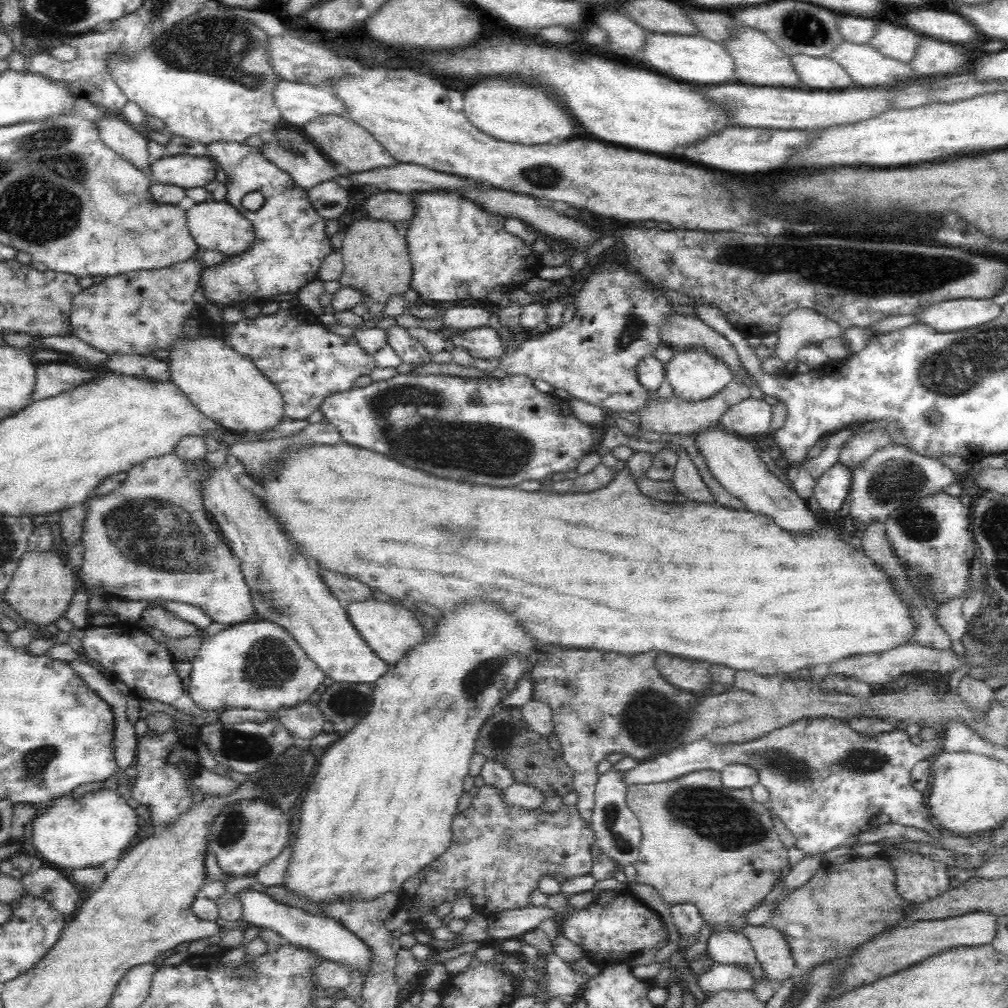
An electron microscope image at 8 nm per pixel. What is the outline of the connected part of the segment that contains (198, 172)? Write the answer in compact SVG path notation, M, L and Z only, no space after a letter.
M191 154L166 155L152 164L152 180L162 184L179 186L183 189L205 187L209 182L216 181L219 162L211 155L192 156Z

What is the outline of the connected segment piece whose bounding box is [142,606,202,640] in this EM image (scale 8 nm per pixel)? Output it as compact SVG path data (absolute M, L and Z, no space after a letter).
M160 606L148 607L144 610L142 619L149 626L161 630L166 640L202 636L202 630L199 627L180 619Z

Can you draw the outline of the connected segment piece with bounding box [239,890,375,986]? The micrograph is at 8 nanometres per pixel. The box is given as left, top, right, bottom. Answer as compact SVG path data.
M248 891L239 893L243 906L242 920L250 925L268 928L278 932L284 942L302 947L312 953L316 953L320 960L340 963L350 969L350 978L360 977L364 983L373 969L373 950L366 942L360 940L351 930L344 928L335 919L315 916L306 913L303 909L287 906L274 901L262 891Z

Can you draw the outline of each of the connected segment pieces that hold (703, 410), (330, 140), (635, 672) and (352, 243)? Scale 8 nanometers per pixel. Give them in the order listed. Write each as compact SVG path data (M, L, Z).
M733 379L718 394L700 402L680 401L676 395L672 395L668 399L658 399L658 397L655 391L649 391L648 404L638 412L638 415L640 415L638 425L659 434L694 435L701 428L708 427L710 424L716 425L720 416L731 406L750 398L750 388L748 385Z
M326 114L314 118L302 126L302 131L323 151L328 160L344 166L352 174L366 174L368 170L391 167L397 163L367 130L345 116Z
M542 646L537 649L537 663L531 671L531 682L533 683L532 698L531 700L540 701L546 704L553 712L554 733L558 737L558 741L562 745L561 756L564 762L572 770L573 773L573 788L578 793L579 799L577 800L577 809L580 816L584 820L591 820L591 816L595 807L595 789L599 780L597 766L600 762L607 759L607 757L616 752L624 752L627 757L640 760L640 758L656 758L660 754L672 751L674 748L680 746L683 735L685 734L690 719L692 718L692 711L694 707L694 696L690 692L678 690L674 686L670 686L668 682L664 682L660 678L660 674L654 668L654 658L656 652L648 652L648 654L638 654L638 656L620 656L620 654L604 654L598 650L564 650L560 646Z
M368 218L355 221L343 233L340 253L344 269L337 280L340 286L358 290L369 307L375 303L386 306L392 298L404 298L406 291L412 289L413 274L405 236L398 234L391 222Z

